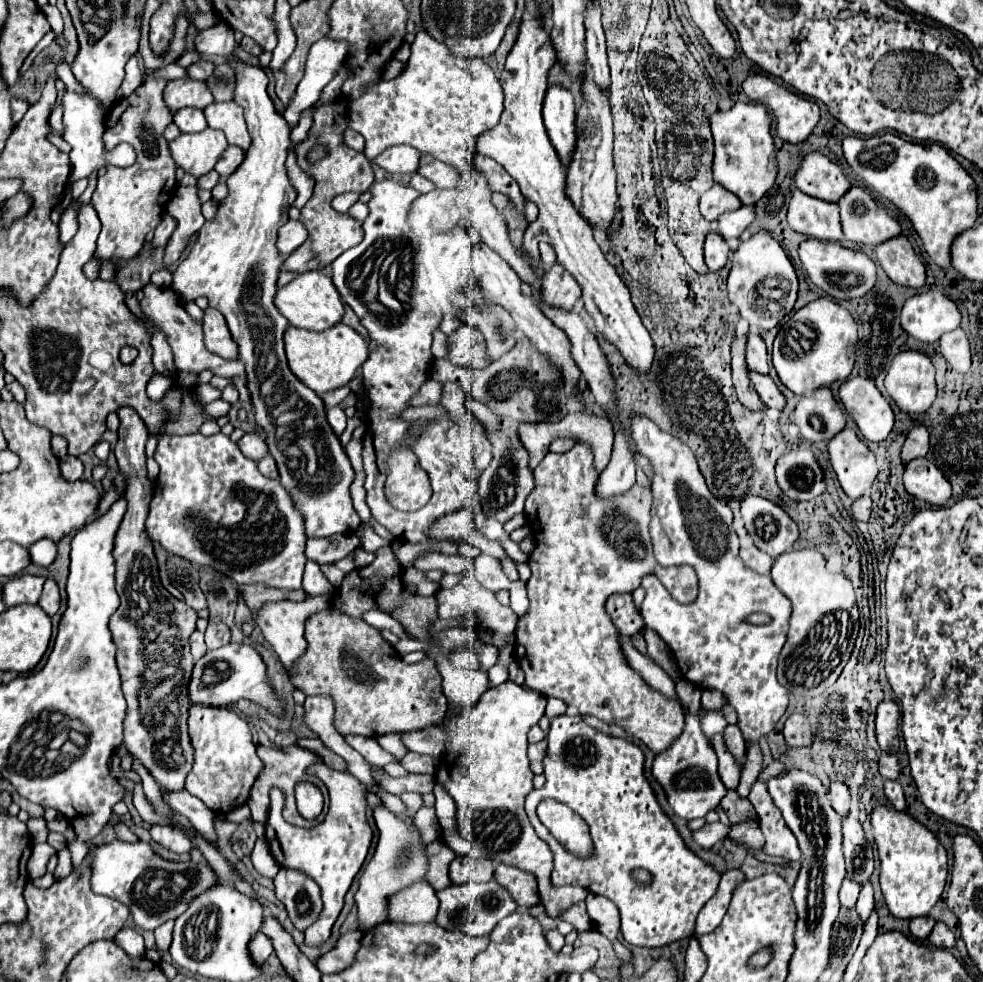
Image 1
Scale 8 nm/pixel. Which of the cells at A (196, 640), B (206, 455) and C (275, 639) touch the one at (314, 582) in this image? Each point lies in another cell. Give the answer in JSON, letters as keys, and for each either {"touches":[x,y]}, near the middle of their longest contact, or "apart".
{"A":"apart","B":{"touches":[302,574]},"C":{"touches":[318,595]}}

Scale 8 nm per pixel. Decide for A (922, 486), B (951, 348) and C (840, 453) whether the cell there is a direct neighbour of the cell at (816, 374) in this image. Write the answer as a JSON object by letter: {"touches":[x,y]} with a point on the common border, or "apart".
{"A":"apart","B":"apart","C":"apart"}

